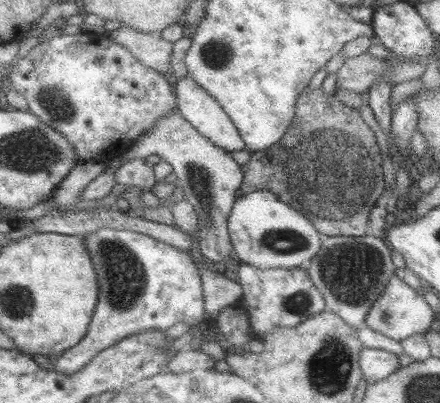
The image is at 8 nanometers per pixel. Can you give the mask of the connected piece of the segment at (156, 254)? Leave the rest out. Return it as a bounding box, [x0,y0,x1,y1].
[56,226,209,375]

